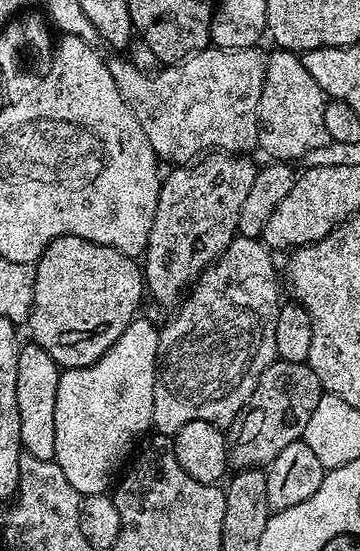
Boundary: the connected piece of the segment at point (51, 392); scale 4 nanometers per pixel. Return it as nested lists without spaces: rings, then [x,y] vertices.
[[[20,345],[17,356],[17,416],[21,416],[20,447],[37,460],[52,460],[57,448],[57,384],[60,366],[45,348]]]

